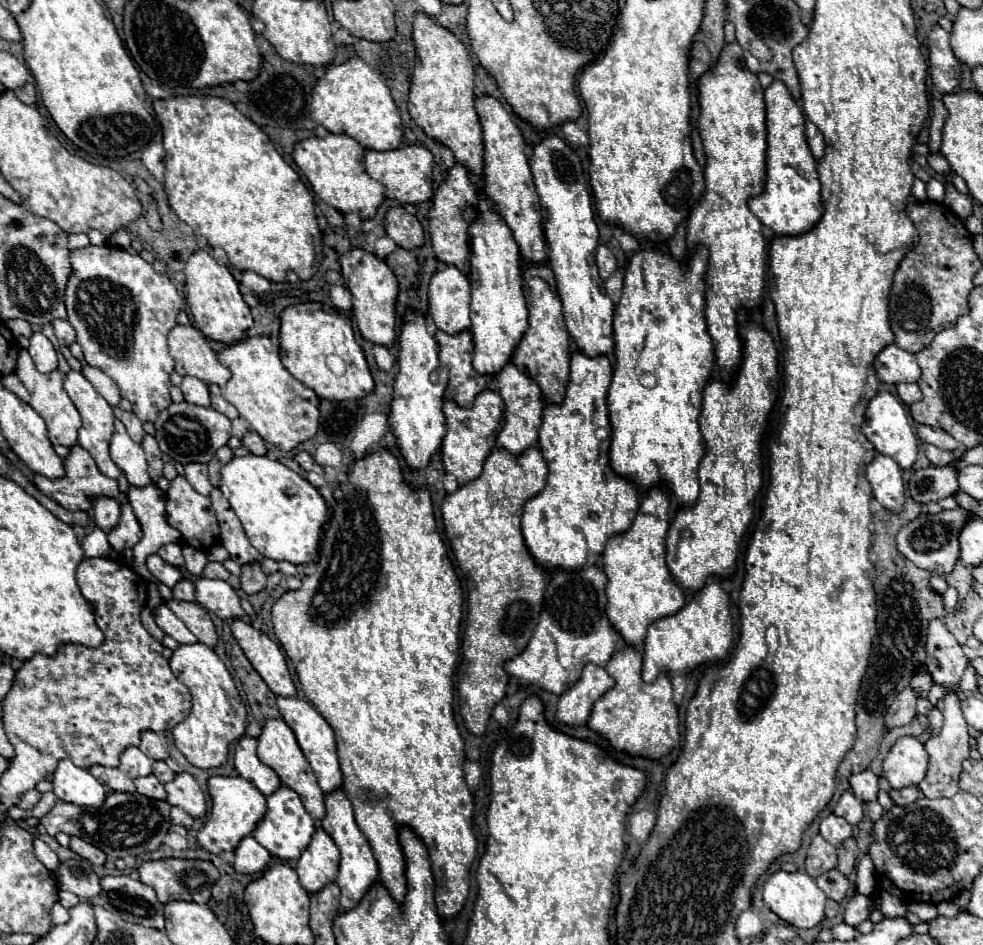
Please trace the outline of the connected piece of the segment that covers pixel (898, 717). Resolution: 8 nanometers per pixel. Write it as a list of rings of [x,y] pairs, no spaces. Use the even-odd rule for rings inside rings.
[[[907,686],[903,692],[899,692],[885,716],[885,724],[887,728],[897,728],[897,726],[907,726],[911,724],[911,720],[915,718],[915,702],[917,702],[919,694]]]

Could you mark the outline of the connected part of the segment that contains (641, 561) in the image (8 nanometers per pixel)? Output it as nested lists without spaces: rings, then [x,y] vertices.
[[[651,488],[641,500],[633,526],[625,534],[613,536],[603,552],[603,572],[607,576],[605,612],[611,628],[621,634],[625,646],[643,646],[649,624],[677,614],[687,602],[683,590],[673,582],[665,564],[665,534],[671,520],[669,500],[671,496],[665,488]]]

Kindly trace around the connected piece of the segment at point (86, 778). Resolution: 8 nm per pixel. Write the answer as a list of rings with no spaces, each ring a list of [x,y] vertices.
[[[63,758],[57,762],[53,772],[53,792],[59,800],[79,804],[79,806],[101,806],[107,798],[107,790],[97,782],[89,770],[77,768],[71,760]]]

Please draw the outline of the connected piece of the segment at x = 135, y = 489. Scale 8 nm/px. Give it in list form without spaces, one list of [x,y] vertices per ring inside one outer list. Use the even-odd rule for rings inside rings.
[[[147,484],[147,486],[141,486],[141,488],[139,488],[139,486],[131,486],[127,498],[129,498],[129,504],[131,504],[133,510],[135,510],[137,520],[141,522],[141,528],[143,528],[143,538],[133,546],[133,558],[135,558],[135,560],[133,560],[133,568],[148,582],[155,582],[159,588],[161,597],[165,601],[169,601],[173,598],[172,589],[165,586],[165,584],[157,582],[156,578],[152,574],[149,574],[149,570],[146,566],[147,556],[155,554],[155,552],[159,550],[159,546],[165,546],[165,544],[169,544],[169,542],[181,542],[179,532],[177,532],[177,530],[171,530],[171,526],[167,526],[167,516],[163,514],[165,492],[163,492],[157,484]]]

